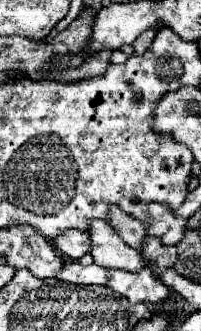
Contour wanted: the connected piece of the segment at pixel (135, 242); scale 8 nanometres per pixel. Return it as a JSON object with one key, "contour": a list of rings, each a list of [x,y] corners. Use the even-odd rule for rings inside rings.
{"contour":[[[110,206],[108,214],[110,216],[106,218],[106,222],[110,222],[118,230],[118,236],[122,236],[124,242],[128,242],[132,248],[138,248],[146,236],[146,232],[142,230],[142,222],[126,216],[126,212],[118,210],[118,206]]]}

